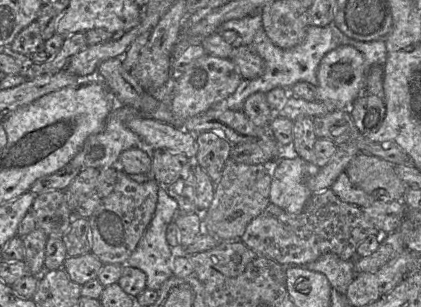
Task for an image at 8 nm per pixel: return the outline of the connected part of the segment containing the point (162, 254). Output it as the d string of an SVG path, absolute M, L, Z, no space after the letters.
M159 186L157 195L156 209L151 222L126 262L127 266L138 268L146 274L146 288L154 291L158 291L161 285L173 276L175 250L167 243L166 230L179 213L177 201L169 196L166 187Z

